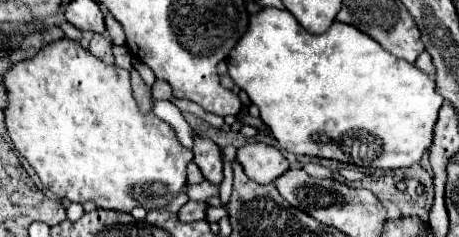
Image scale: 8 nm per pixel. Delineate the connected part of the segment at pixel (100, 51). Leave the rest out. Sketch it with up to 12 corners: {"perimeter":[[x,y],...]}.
{"perimeter":[[105,33],[93,35],[89,51],[105,63],[113,63],[111,41]]}

